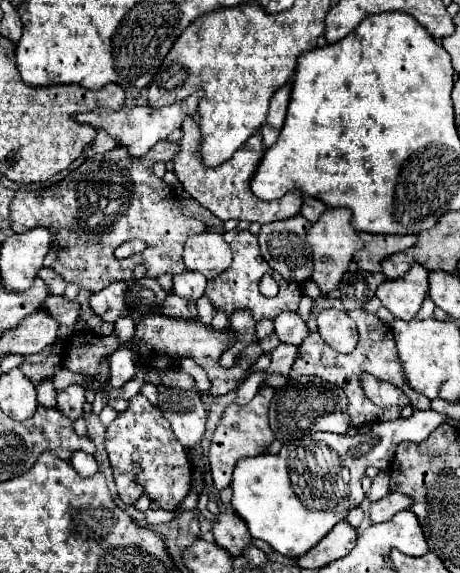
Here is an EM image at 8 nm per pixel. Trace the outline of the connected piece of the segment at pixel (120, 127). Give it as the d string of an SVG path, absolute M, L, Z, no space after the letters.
M198 90L190 98L178 102L178 104L172 104L172 106L164 106L164 108L150 108L150 106L132 106L132 108L126 108L124 106L118 112L110 112L106 108L98 108L98 110L92 110L92 112L86 112L86 114L78 114L76 122L90 124L96 130L98 128L106 130L110 134L110 138L114 138L118 142L118 146L128 150L128 154L132 158L142 158L156 142L166 140L166 136L170 132L180 128L182 120L186 116L194 116L196 114L196 108L198 108L198 102L200 102L202 96L204 96L204 92Z

